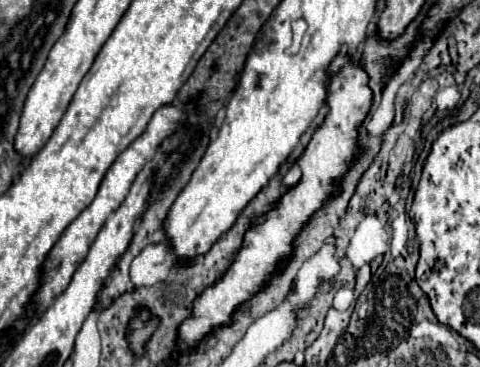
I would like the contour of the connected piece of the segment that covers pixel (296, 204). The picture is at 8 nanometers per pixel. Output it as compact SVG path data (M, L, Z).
M345 49L331 63L329 75L331 75L331 81L327 87L329 111L325 113L319 127L313 131L309 143L305 145L303 155L297 161L303 171L299 185L279 199L277 207L265 215L265 221L261 225L255 225L245 233L243 247L237 253L229 271L213 287L205 289L197 297L193 305L193 313L179 327L179 347L183 351L187 347L197 345L211 329L229 325L233 311L251 295L255 295L273 271L277 271L287 263L287 259L291 257L293 237L301 231L301 227L309 221L309 217L323 205L323 201L329 195L337 193L337 187L333 185L333 181L343 177L343 173L349 169L349 161L359 151L357 127L369 113L371 89L367 87L367 73L359 65L351 63Z

